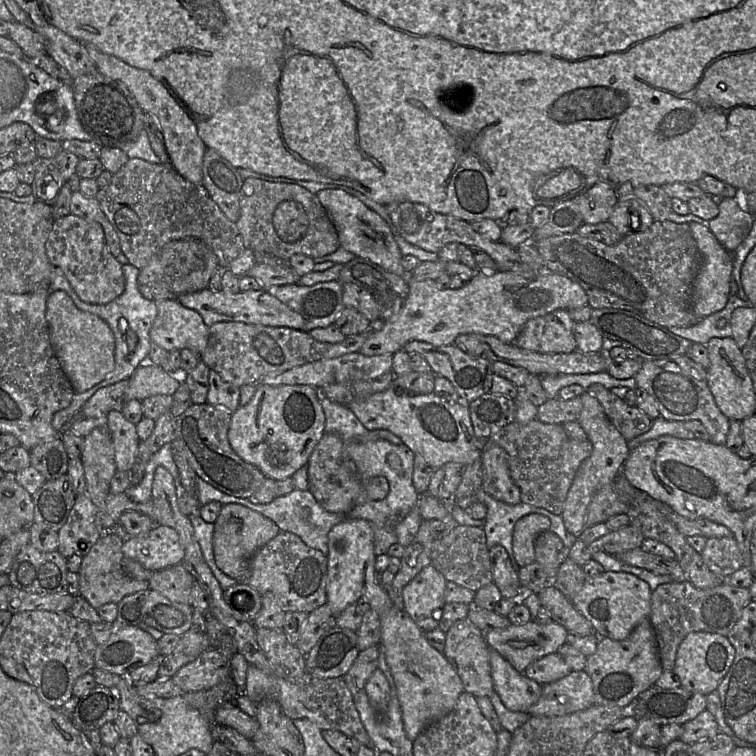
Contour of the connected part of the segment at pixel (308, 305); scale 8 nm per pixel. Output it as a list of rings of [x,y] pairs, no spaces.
[[[338,280],[320,282],[312,286],[287,284],[262,287],[259,290],[237,293],[206,288],[182,294],[177,301],[184,307],[198,312],[207,327],[217,322],[243,322],[252,325],[288,327],[307,333],[312,329],[326,328],[333,324],[345,307],[342,302],[342,284]]]

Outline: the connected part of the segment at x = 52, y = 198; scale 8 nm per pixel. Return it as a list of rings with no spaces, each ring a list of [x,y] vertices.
[[[62,150],[54,158],[37,158],[33,163],[35,177],[32,191],[35,198],[53,206],[58,198],[62,186],[76,173],[80,158]]]

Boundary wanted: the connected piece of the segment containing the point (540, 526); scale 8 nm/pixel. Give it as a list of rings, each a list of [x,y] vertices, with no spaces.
[[[531,513],[521,517],[514,526],[512,549],[519,567],[535,561],[534,542],[539,534],[548,531],[550,520],[542,514]]]

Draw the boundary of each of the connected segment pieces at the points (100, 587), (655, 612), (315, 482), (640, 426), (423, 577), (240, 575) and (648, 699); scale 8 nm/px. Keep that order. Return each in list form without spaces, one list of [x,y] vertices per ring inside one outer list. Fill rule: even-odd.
[[[122,528],[121,533],[102,536],[82,557],[78,571],[79,593],[95,609],[107,603],[117,604],[129,594],[149,589],[147,581],[131,578],[123,569],[122,562],[125,557],[122,553],[122,545],[125,537]]]
[[[672,581],[657,586],[651,592],[650,622],[656,634],[663,670],[673,670],[677,649],[689,633],[702,631],[727,636],[751,599],[749,588],[727,583],[708,589],[698,589],[688,581]]]
[[[324,433],[316,444],[308,463],[308,490],[325,510],[333,513],[347,514],[364,499],[382,500],[389,492],[385,477],[376,476],[364,484],[357,471],[356,464],[345,453],[342,439],[333,433]]]
[[[592,384],[585,392],[595,397],[615,428],[627,440],[646,433],[653,420],[636,405],[629,406],[601,384]]]
[[[429,564],[403,589],[403,611],[424,632],[439,627],[446,603],[446,583],[445,577]]]
[[[237,503],[223,504],[214,522],[212,548],[217,567],[229,577],[243,582],[250,572],[255,552],[281,530],[269,518]]]
[[[653,685],[636,698],[634,717],[650,719],[660,726],[683,725],[704,711],[706,705],[707,696],[701,693],[682,686],[663,689]]]

